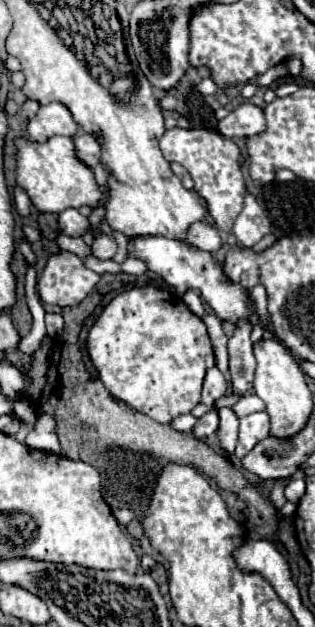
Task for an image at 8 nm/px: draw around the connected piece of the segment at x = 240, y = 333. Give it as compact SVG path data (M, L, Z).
M242 318L242 322L238 322L232 338L228 340L230 374L232 374L232 394L218 398L218 402L214 402L214 406L202 406L202 404L198 404L192 410L194 416L200 418L202 414L206 414L210 410L224 408L224 406L234 406L234 402L238 402L238 398L244 396L252 388L256 360L254 360L254 354L252 354L250 332L252 332L252 322L248 318Z

